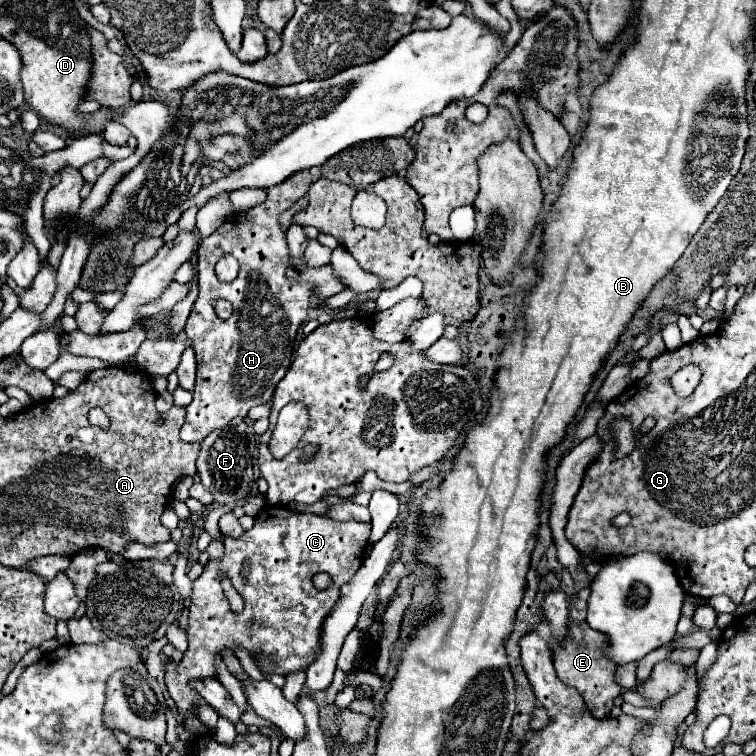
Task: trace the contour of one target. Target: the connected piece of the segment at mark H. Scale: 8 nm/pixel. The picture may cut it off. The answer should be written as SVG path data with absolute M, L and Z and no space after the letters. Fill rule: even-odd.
M301 170L283 180L283 184L271 186L267 190L267 200L247 212L231 214L207 240L201 242L197 256L197 278L199 278L199 298L193 304L191 316L185 326L187 338L193 342L193 350L197 356L197 382L193 388L193 402L187 406L187 418L181 428L183 442L201 442L213 430L227 426L233 418L243 418L253 406L265 404L271 400L279 380L285 376L291 364L293 342L299 326L309 314L309 302L313 296L313 288L307 282L295 282L287 276L287 268L291 268L291 254L287 246L287 236L279 224L281 214L293 206L295 200L307 194L311 184L311 172ZM233 254L239 260L239 276L233 282L221 282L215 276L215 264L219 256ZM227 300L233 304L233 314L229 320L221 320L215 314L213 302Z

